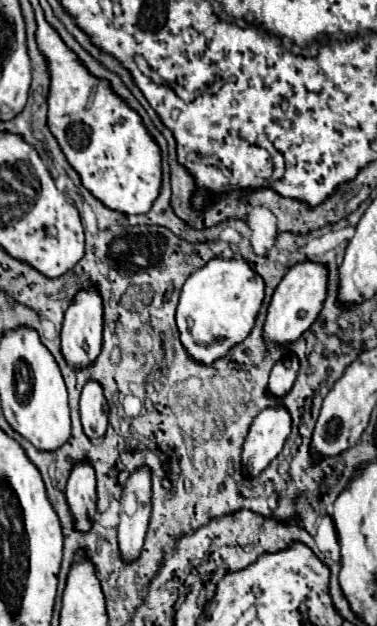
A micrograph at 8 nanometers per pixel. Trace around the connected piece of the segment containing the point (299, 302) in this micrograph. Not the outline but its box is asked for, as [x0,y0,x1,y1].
[264,260,328,344]

